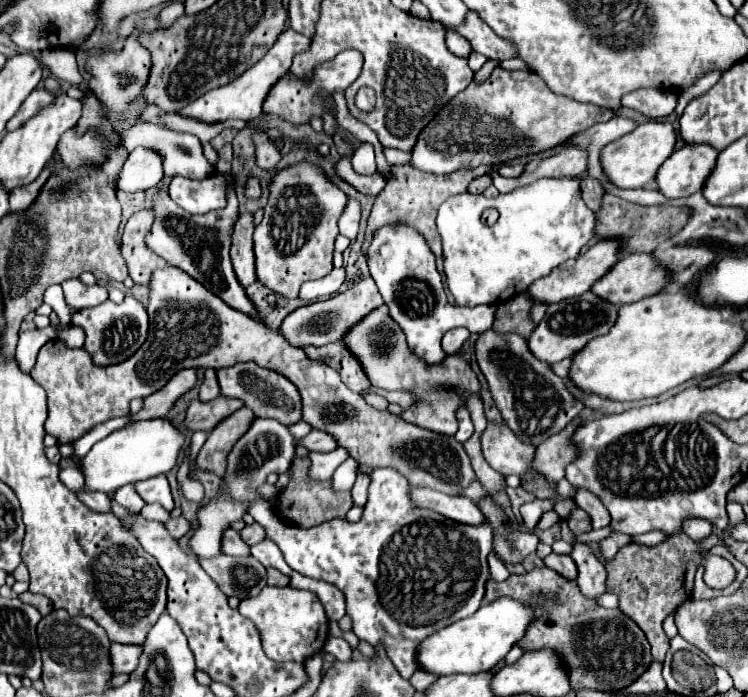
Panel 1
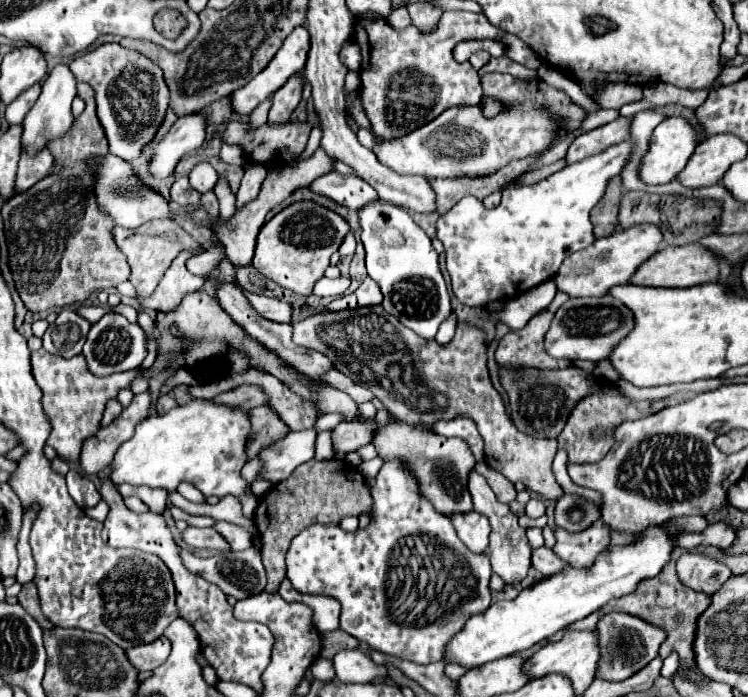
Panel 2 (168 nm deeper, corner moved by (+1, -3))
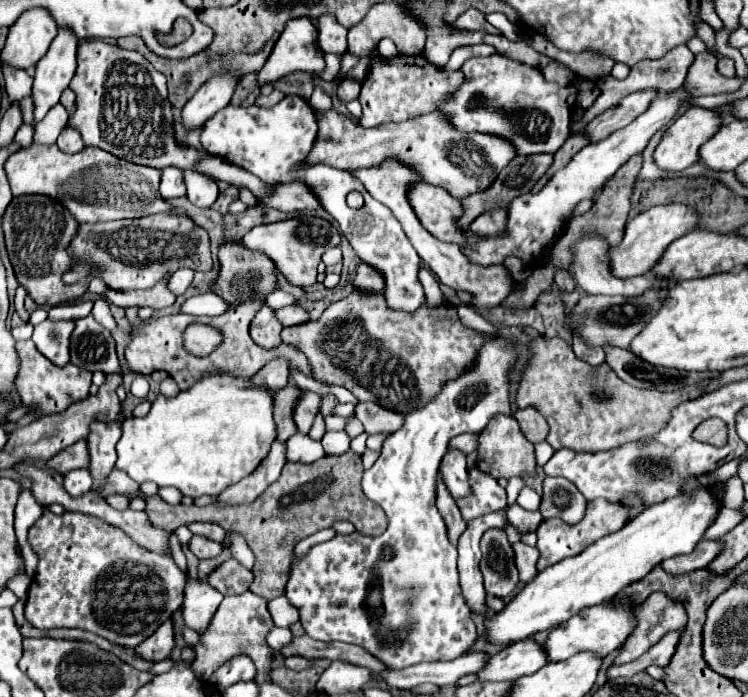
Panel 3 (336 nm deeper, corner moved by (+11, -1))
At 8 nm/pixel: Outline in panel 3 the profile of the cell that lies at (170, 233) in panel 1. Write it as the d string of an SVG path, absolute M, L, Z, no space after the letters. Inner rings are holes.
M285 306L285 308L273 310L273 312L277 314L277 320L283 326L295 326L295 324L301 324L301 322L309 320L309 314L303 308L299 308L299 306Z

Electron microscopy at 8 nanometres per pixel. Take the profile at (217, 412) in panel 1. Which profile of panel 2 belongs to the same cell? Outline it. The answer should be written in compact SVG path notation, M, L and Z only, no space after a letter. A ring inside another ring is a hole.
M241 384L229 392L219 394L215 400L219 402L227 402L227 404L239 404L241 408L257 408L259 404L267 404L267 394L263 392L263 388L259 388L257 384Z

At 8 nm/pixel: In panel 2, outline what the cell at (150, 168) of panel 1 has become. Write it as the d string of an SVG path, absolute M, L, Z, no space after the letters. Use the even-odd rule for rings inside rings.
M187 114L177 120L169 134L159 142L157 156L151 162L151 174L159 180L167 178L181 156L197 152L205 142L207 118L203 114Z

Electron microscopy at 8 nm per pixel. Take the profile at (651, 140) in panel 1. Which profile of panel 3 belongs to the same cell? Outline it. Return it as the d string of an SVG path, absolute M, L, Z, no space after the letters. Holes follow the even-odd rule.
M689 108L661 136L653 160L665 172L685 170L699 160L699 146L707 142L719 128L719 118L713 110Z

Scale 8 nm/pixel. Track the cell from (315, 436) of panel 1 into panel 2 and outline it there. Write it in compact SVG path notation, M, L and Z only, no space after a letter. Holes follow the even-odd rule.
M385 408L377 410L375 418L371 420L345 420L333 428L333 448L335 452L347 454L361 446L367 446L387 424L391 424L391 414Z

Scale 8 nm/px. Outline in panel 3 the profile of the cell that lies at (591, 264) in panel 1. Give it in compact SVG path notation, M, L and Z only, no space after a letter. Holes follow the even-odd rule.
M681 204L655 206L653 210L641 212L639 216L635 216L633 220L627 222L625 236L619 242L619 246L609 248L609 270L611 270L611 274L617 276L617 278L631 278L631 276L647 274L653 268L653 264L661 258L665 248L673 240L677 240L683 234L687 234L689 230L693 230L695 222L697 222L697 214L693 210L689 210L687 206L681 206Z

